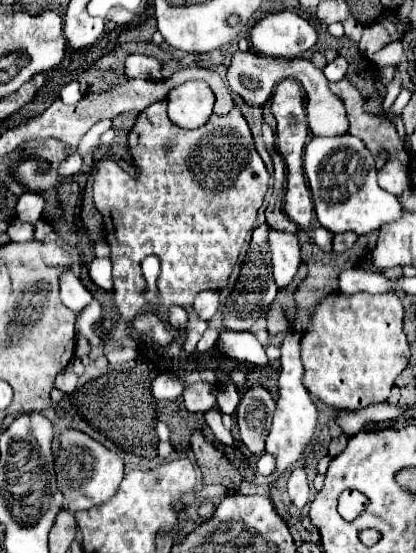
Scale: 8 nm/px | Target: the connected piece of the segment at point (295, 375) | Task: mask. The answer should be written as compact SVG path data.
M288 330L284 336L284 342L280 346L282 368L280 368L280 378L278 378L278 402L276 402L276 410L274 410L272 430L266 438L266 452L276 458L276 468L272 472L272 486L276 486L278 478L282 478L284 472L296 460L302 458L306 448L312 444L312 438L314 438L314 432L318 426L318 410L316 410L312 396L302 380L304 370L302 370L302 362L300 362L298 342L300 342L300 334L296 330Z

